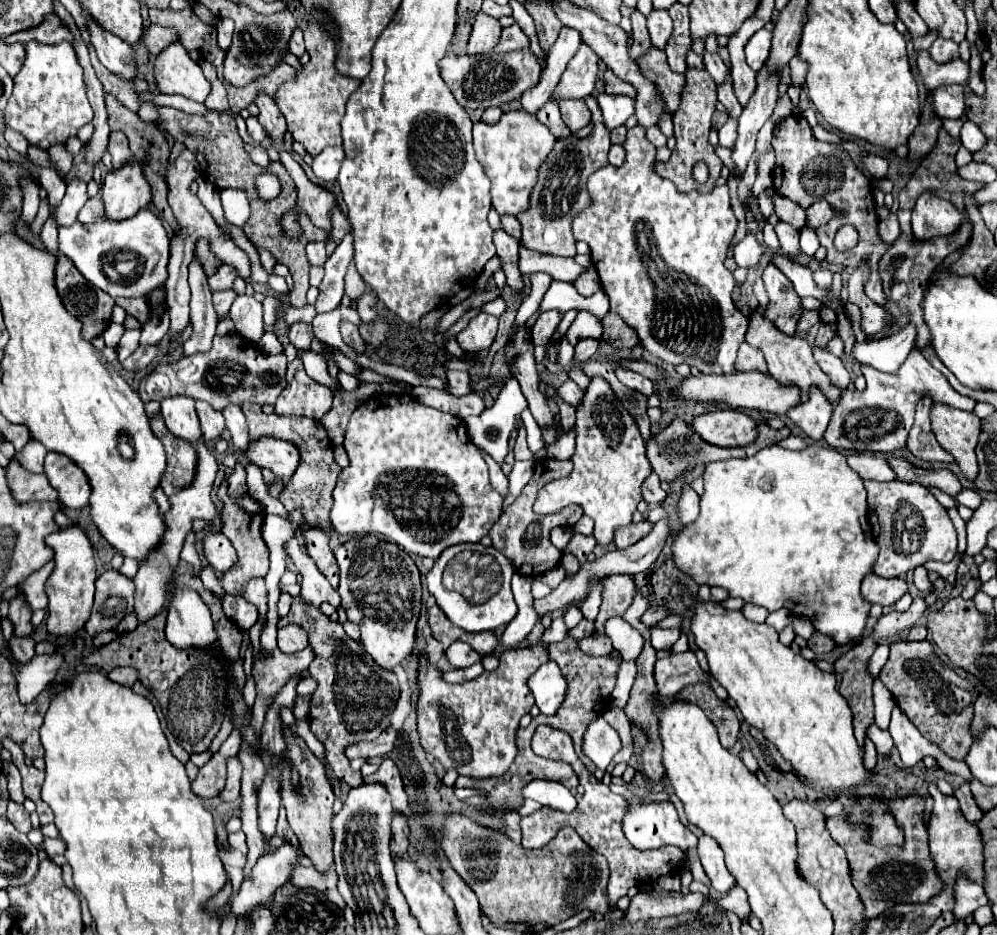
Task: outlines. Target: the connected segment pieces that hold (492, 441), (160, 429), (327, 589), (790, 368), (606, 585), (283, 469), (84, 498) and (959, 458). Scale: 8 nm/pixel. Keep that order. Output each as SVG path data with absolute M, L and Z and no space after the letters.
M510 373L505 387L499 391L497 399L495 399L495 405L491 409L485 409L481 415L477 417L469 417L465 419L465 425L467 425L467 431L469 431L469 437L471 441L485 449L497 463L503 463L505 461L505 455L509 451L509 435L515 427L519 427L521 423L521 411L527 407L525 403L525 397L521 393L521 387L517 383L517 379L513 374Z
M155 415L151 419L151 431L153 435L163 443L165 453L167 453L167 471L161 479L161 489L165 495L175 495L177 491L189 487L195 475L195 465L197 465L197 451L193 445L173 437L169 429L165 427L161 415Z
M289 539L285 543L285 551L287 551L287 557L293 561L295 571L301 577L303 603L309 603L313 607L319 607L321 603L329 603L335 609L339 609L339 593L327 583L327 579L315 567L313 559L307 555L307 551L301 549L295 539Z
M755 313L753 319L751 319L751 325L749 325L745 341L749 345L753 345L753 347L763 351L763 355L767 359L767 365L769 365L769 373L777 379L777 383L781 383L781 385L795 385L801 391L801 403L805 403L805 399L809 399L809 387L821 387L821 391L825 391L825 397L829 399L829 403L837 403L839 401L843 389L833 385L831 379L815 363L813 353L809 351L807 339L781 335L769 321L763 319L761 313Z
M609 575L603 579L603 593L601 593L601 609L599 609L599 617L595 621L595 631L601 633L603 631L603 623L609 617L615 615L623 615L625 609L629 607L629 603L633 601L635 595L635 585L633 585L633 577L631 575Z
M261 437L249 441L249 449L243 451L243 461L257 465L259 469L269 469L287 481L299 465L299 449L283 439Z
M47 453L45 475L49 483L59 491L59 501L69 509L83 509L89 503L91 485L85 473L65 455Z
M935 403L931 407L931 425L939 445L955 457L961 473L969 481L975 481L979 471L975 459L975 445L981 431L979 417L975 417L971 411Z

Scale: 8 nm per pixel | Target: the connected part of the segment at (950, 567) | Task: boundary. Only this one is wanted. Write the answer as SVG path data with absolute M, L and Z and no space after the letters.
M961 557L953 559L951 563L935 563L935 561L929 561L929 563L925 563L923 567L929 569L929 571L937 571L937 573L947 581L947 583L955 585L955 571L957 571L959 563L961 563Z

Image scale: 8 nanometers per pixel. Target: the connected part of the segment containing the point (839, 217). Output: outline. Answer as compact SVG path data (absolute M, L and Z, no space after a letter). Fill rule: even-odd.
M789 115L773 129L773 145L777 151L777 167L773 171L775 191L795 201L803 209L811 207L811 203L819 199L827 199L827 203L831 203L833 217L829 219L829 223L825 223L825 227L815 229L819 243L827 249L827 261L833 265L857 269L863 259L869 259L867 263L873 273L869 275L869 281L865 283L865 293L869 293L869 297L877 301L879 305L887 305L889 299L883 291L877 265L881 261L881 255L885 255L885 251L889 249L889 243L881 241L881 237L877 235L879 217L875 213L871 181L857 169L857 165L851 161L851 157L841 145L829 145L829 143L817 141L811 133L811 125L799 115ZM845 223L851 223L859 231L859 243L851 251L837 251L833 247L833 237L837 229Z

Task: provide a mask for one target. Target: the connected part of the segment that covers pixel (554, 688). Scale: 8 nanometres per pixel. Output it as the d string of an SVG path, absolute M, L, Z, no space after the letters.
M549 661L549 663L543 663L543 665L535 671L535 675L529 677L529 689L531 689L531 693L535 695L535 703L537 703L537 707L541 709L541 713L553 715L553 713L559 709L559 705L563 703L565 695L567 695L567 679L565 679L565 675L561 673L559 665L557 665L555 661Z

